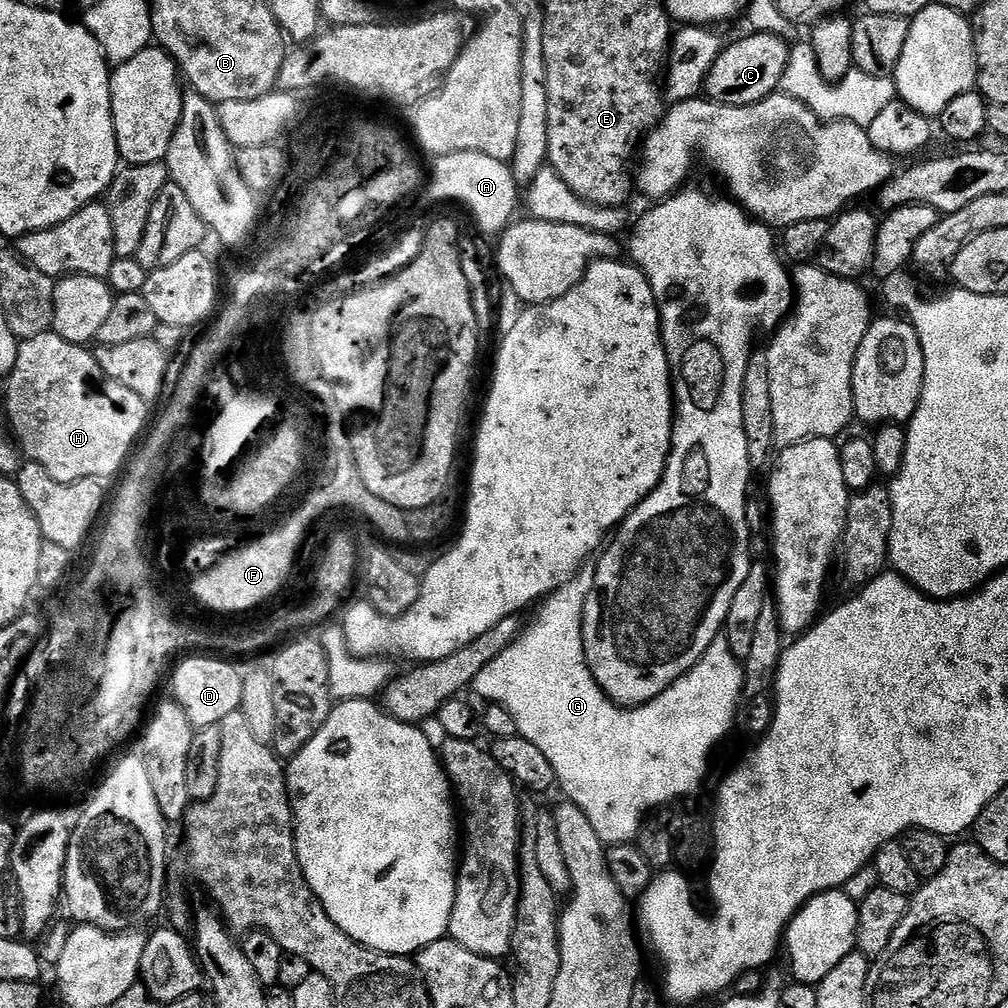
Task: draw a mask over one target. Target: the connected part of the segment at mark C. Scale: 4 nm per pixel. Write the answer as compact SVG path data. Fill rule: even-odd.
M760 32L757 36L744 36L729 43L710 66L710 74L704 83L703 95L722 106L750 106L762 102L780 88L782 74L786 74L790 44Z

